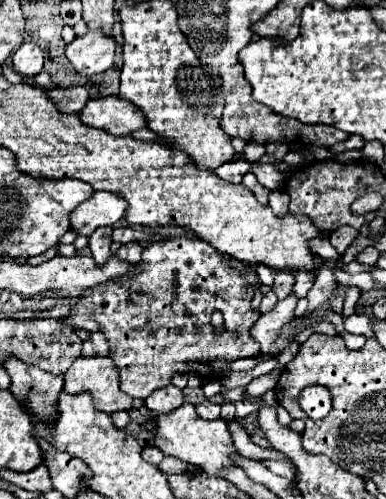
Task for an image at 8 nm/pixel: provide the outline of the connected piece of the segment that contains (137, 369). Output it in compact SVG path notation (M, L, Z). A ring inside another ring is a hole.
M172 237L164 241L150 243L142 261L138 263L140 273L132 277L122 277L120 281L112 281L90 289L78 305L72 307L72 315L68 323L86 331L102 331L110 341L110 355L120 369L120 387L134 399L146 399L154 389L170 385L172 377L178 373L196 373L204 381L222 381L222 377L230 371L232 361L240 357L258 355L258 345L252 341L250 329L258 321L260 311L254 311L250 305L252 289L258 285L256 273L242 275L230 265L226 265L216 249L212 249L206 241L188 239L188 237ZM214 311L224 315L226 329L216 333L210 317Z

